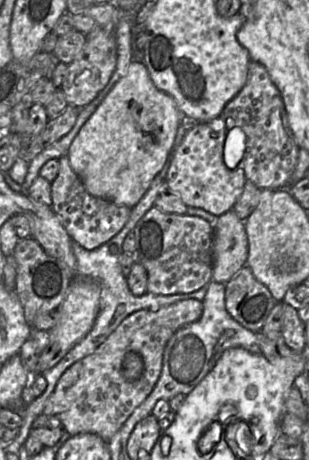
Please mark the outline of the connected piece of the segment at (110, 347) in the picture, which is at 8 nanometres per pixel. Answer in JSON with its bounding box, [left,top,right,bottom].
[42,298,203,441]

